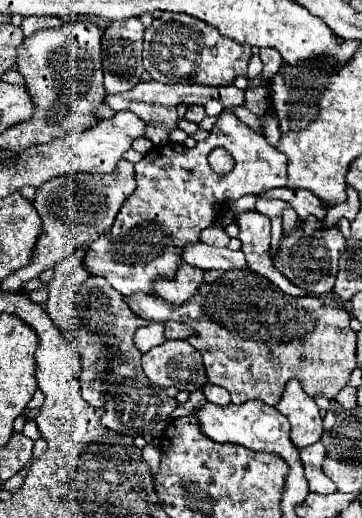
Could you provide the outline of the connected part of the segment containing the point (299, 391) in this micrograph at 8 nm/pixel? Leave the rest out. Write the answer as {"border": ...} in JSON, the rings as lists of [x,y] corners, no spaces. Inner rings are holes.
{"border":[[[291,380],[285,386],[281,402],[275,406],[291,424],[291,442],[295,448],[307,448],[321,438],[323,420],[319,416],[317,404],[305,394],[299,382]]]}

